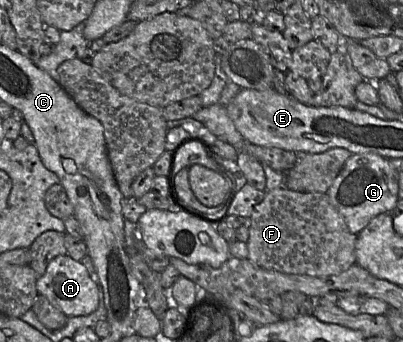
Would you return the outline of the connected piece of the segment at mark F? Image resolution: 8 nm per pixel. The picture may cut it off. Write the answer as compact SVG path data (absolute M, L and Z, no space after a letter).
M278 187L271 191L267 191L264 200L254 207L253 213L249 218L249 231L250 236L247 241L248 246L248 259L266 269L272 269L274 271L288 273L288 274L300 274L309 276L331 276L337 275L356 263L356 240L357 235L352 234L340 215L338 210L332 204L328 193L320 192L298 192L287 187Z

